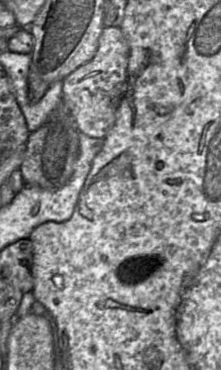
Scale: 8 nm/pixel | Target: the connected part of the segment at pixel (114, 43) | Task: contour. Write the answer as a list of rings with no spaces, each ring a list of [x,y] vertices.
[[[104,27],[94,57],[63,79],[62,101],[68,106],[78,132],[104,138],[115,123],[116,111],[127,89],[129,46],[120,27]]]

